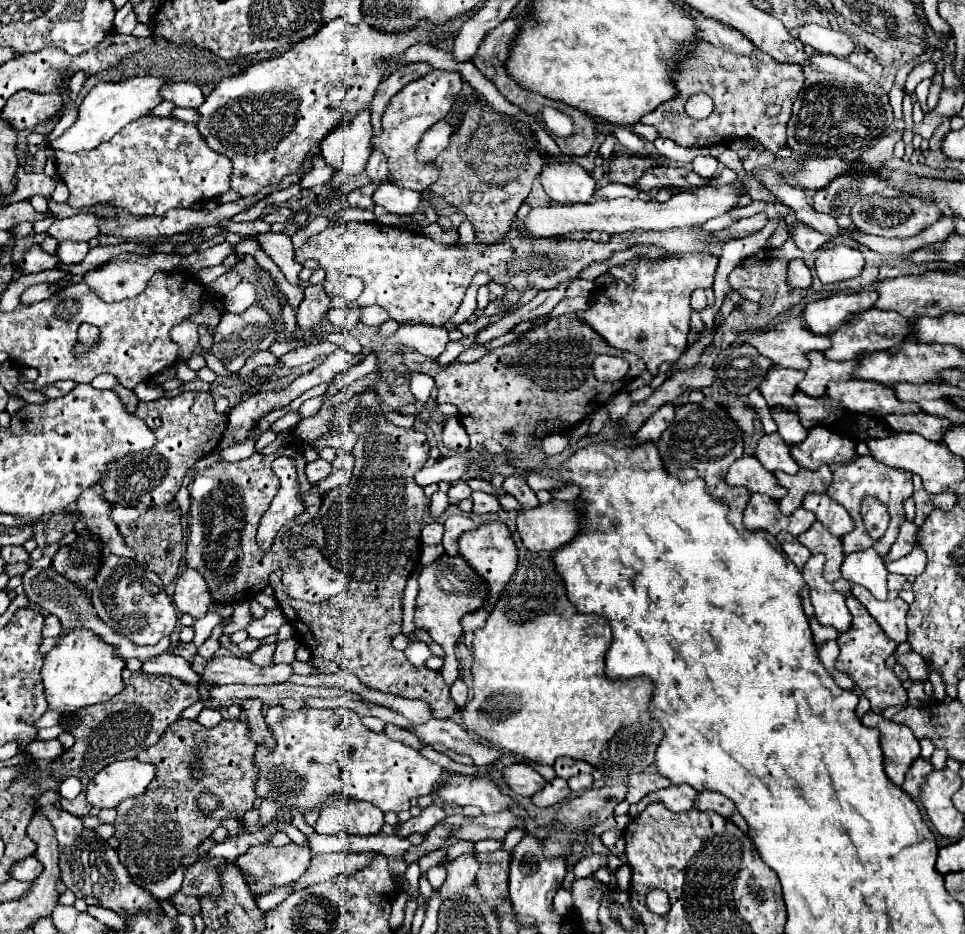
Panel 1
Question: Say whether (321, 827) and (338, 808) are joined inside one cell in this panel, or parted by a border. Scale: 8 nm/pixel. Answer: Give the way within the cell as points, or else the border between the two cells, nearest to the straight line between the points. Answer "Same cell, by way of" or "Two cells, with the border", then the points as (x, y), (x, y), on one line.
Same cell, by way of (331, 818)

